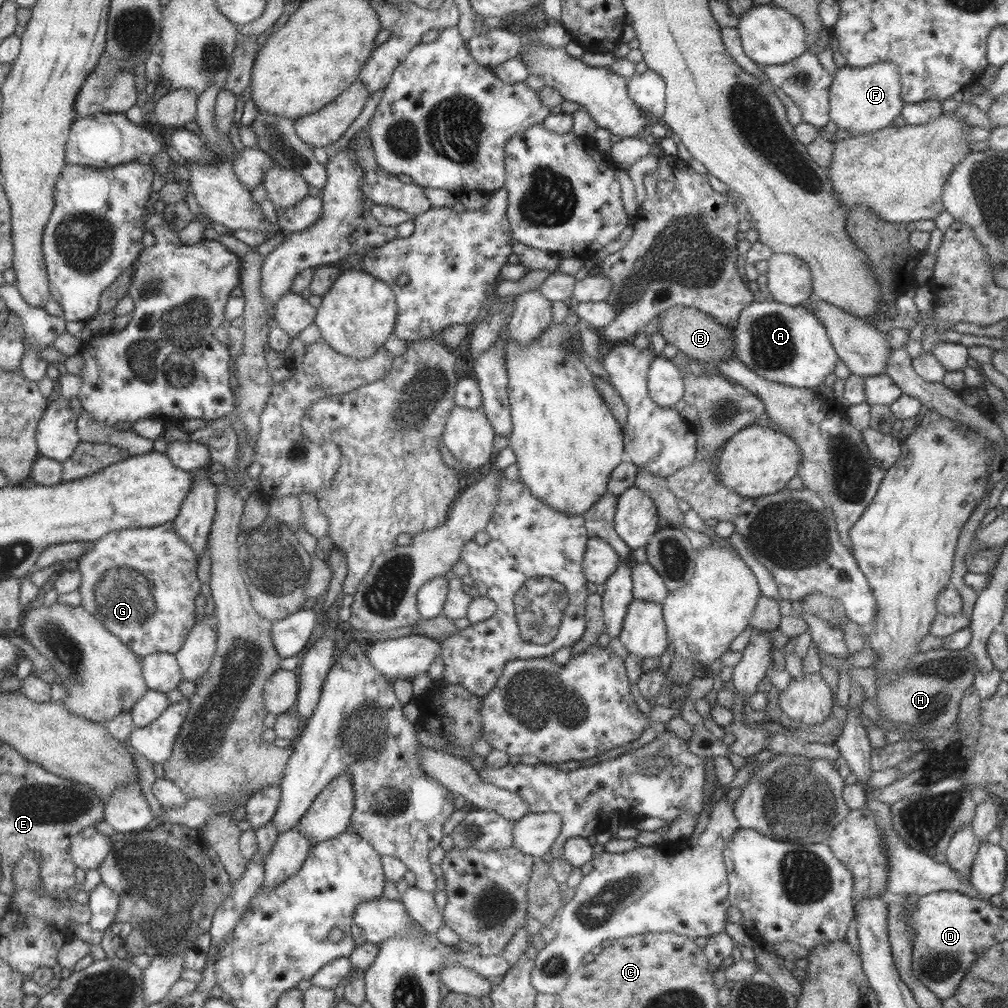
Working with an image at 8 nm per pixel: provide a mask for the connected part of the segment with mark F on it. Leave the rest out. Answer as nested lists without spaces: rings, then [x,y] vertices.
[[[877,61],[867,66],[854,67],[844,64],[835,70],[835,75],[829,87],[828,94],[830,121],[840,131],[846,131],[851,136],[875,132],[891,126],[893,119],[899,116],[902,104],[900,93],[900,74],[896,64],[889,61]]]

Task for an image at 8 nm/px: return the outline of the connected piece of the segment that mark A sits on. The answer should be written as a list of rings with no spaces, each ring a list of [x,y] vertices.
[[[755,297],[739,312],[732,336],[736,360],[755,375],[791,388],[817,388],[823,378],[833,373],[838,357],[823,324],[801,305],[790,307]]]

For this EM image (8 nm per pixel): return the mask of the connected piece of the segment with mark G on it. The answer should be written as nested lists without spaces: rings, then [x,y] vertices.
[[[168,522],[143,528],[112,530],[91,543],[86,553],[77,560],[81,582],[77,592],[85,612],[94,614],[107,632],[112,632],[131,652],[144,657],[156,652],[174,655],[185,642],[194,625],[194,598],[199,594],[200,582],[196,575],[198,558],[188,544]]]

